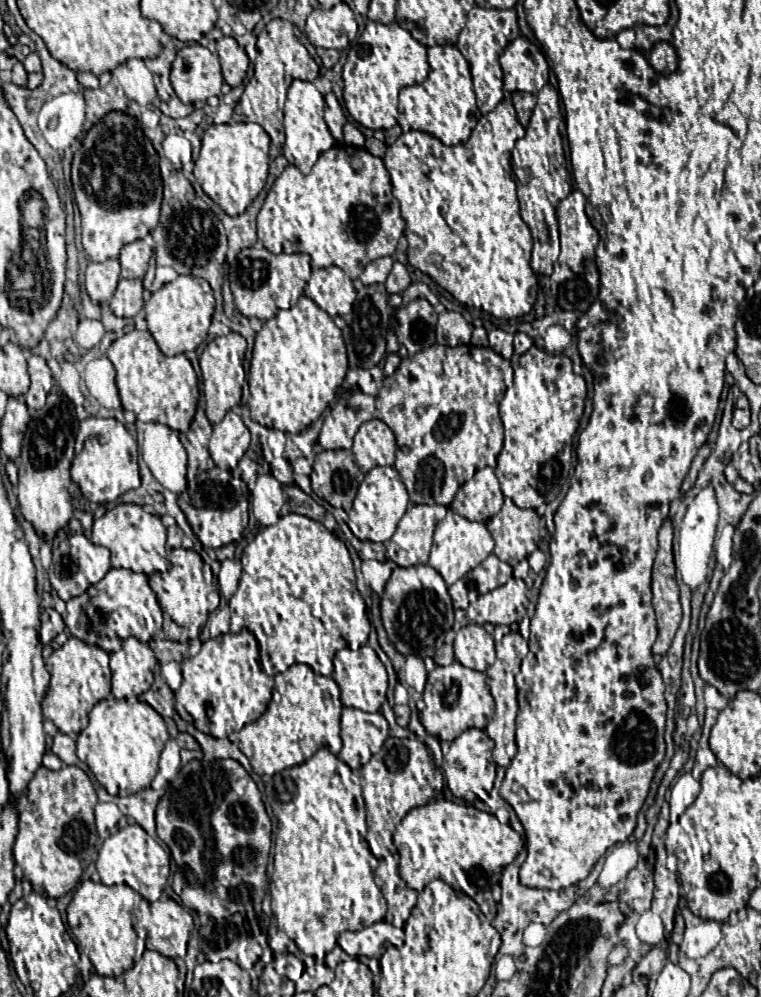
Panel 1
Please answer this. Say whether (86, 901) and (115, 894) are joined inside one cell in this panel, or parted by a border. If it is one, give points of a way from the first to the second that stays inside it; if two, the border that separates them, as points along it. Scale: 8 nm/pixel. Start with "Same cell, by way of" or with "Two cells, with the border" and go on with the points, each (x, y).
Same cell, by way of (97, 894)

